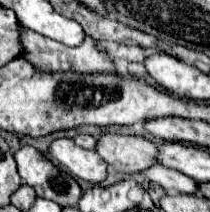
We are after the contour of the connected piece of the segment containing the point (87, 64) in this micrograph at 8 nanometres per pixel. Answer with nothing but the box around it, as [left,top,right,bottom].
[21,27,115,73]

